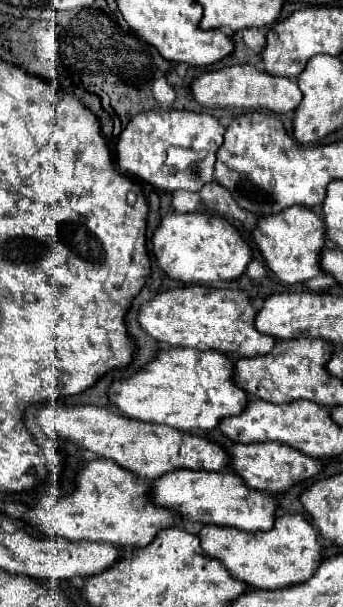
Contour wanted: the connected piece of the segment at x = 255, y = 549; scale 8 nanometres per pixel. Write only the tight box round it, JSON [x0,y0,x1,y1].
[199,514,323,590]

